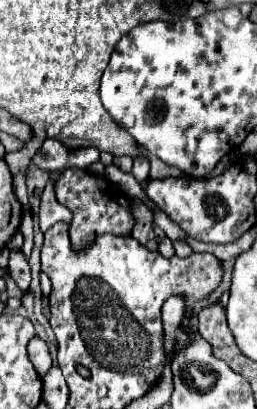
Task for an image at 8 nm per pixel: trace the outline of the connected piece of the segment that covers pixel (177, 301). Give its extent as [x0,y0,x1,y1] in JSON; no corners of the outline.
[162,295,186,351]

